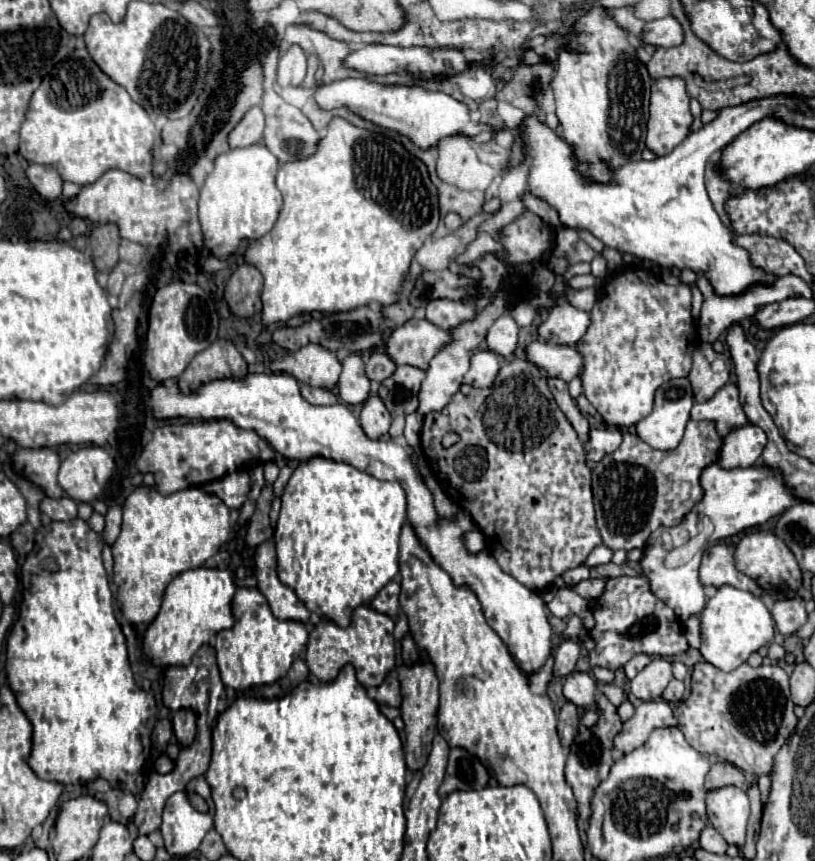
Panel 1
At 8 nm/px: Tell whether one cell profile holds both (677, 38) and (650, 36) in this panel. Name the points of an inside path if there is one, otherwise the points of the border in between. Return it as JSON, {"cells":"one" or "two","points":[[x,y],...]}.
{"cells":"one","points":[[667,39]]}

